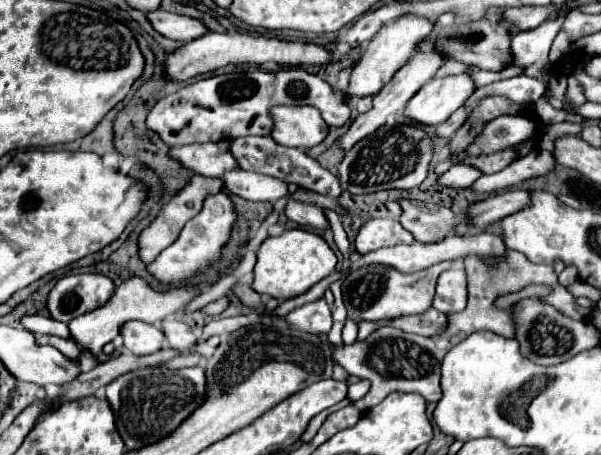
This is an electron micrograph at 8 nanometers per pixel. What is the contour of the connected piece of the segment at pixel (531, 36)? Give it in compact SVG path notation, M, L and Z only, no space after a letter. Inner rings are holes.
M563 17L557 21L549 21L547 25L543 23L535 31L525 31L525 33L519 33L513 37L513 41L511 41L513 59L517 61L515 65L525 67L525 75L531 75L531 77L541 75L541 71L547 63L549 47L561 29L561 23L563 23Z

